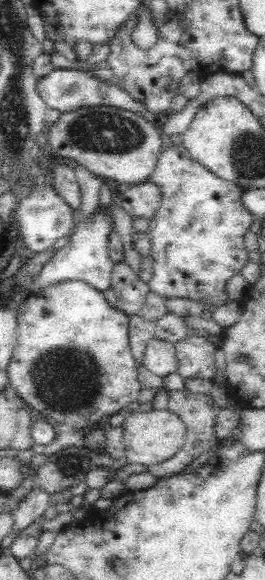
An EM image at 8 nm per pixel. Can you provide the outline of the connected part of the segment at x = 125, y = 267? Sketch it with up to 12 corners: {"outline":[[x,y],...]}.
{"outline":[[125,259],[114,262],[111,287],[116,307],[137,314],[149,285]]}

